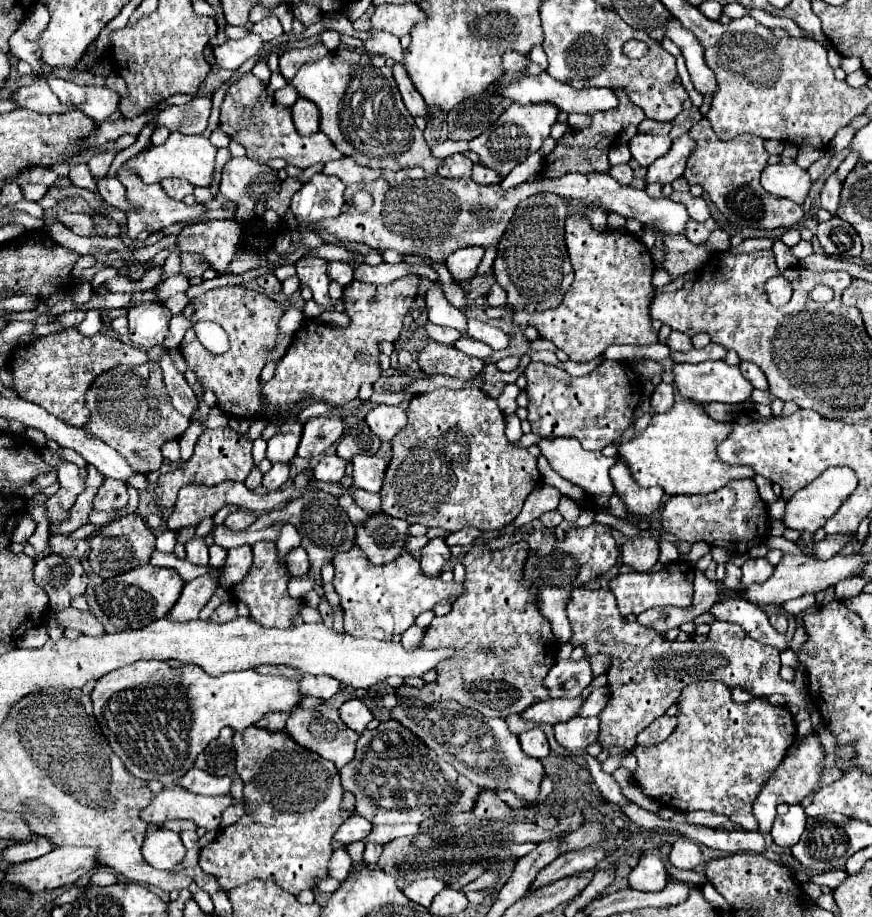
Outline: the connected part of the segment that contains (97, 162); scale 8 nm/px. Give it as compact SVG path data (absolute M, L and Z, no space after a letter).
M122 135L120 139L112 141L104 151L92 155L90 161L88 161L88 167L90 167L92 175L94 175L94 177L102 177L102 175L106 175L108 169L110 169L110 165L112 165L112 161L114 161L114 157L118 155L118 151L130 147L134 141L136 141L136 137L132 137L132 135Z

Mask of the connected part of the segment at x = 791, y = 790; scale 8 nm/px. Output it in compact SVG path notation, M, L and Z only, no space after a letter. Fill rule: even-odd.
M810 733L806 737L804 743L796 745L796 755L794 757L786 757L780 767L774 771L772 779L768 779L758 795L758 799L754 801L754 817L758 819L759 831L770 832L772 823L774 823L774 815L776 815L776 805L780 801L784 803L800 803L820 781L820 773L818 773L818 763L822 759L822 749L820 749L820 739L816 733Z

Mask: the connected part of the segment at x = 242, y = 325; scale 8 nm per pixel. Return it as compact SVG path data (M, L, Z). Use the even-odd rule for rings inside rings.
M226 285L218 289L210 289L202 295L198 295L194 301L186 305L182 311L184 317L188 317L192 323L198 321L214 321L218 323L226 335L230 337L230 349L222 355L216 355L208 351L196 337L196 331L190 327L180 343L180 351L186 359L186 363L196 371L202 387L212 387L214 395L218 397L218 409L224 411L230 419L260 419L266 417L268 421L276 421L286 415L286 411L278 411L272 417L268 417L268 401L264 399L260 391L260 371L266 365L268 353L276 347L278 335L280 335L280 319L284 315L282 303L246 289L242 285Z

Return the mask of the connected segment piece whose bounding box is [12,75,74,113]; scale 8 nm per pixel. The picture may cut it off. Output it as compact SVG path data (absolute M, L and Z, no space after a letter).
M36 75L34 83L28 87L20 87L14 95L14 101L18 101L20 107L36 111L36 113L68 113L74 107L70 103L62 103L52 89L48 87L46 81L40 79L40 75Z

